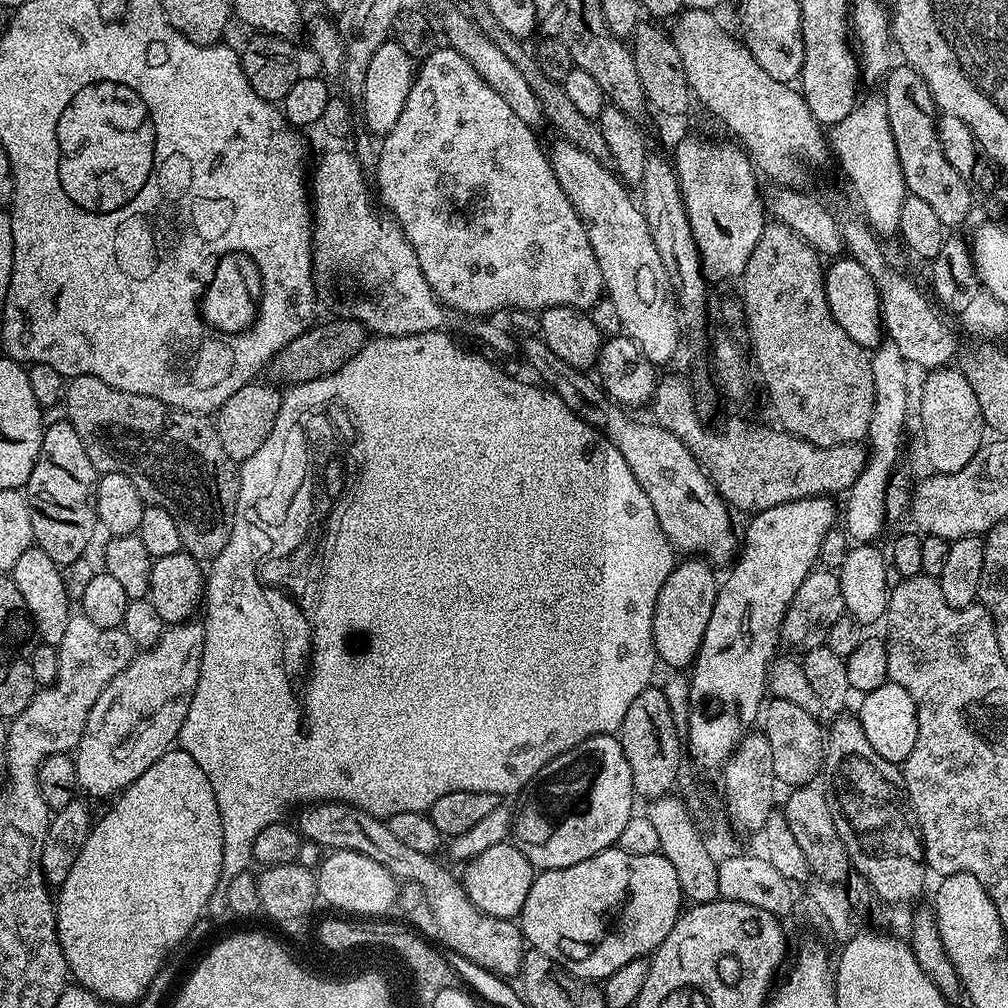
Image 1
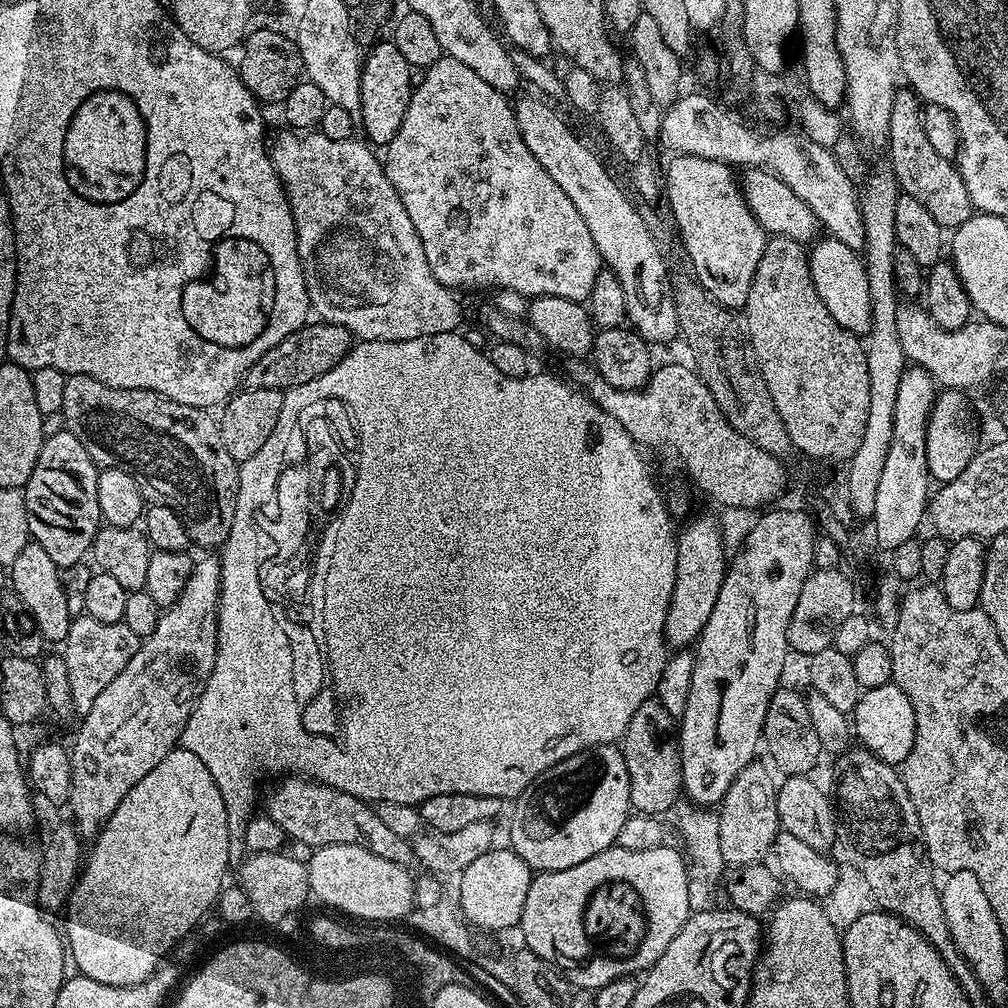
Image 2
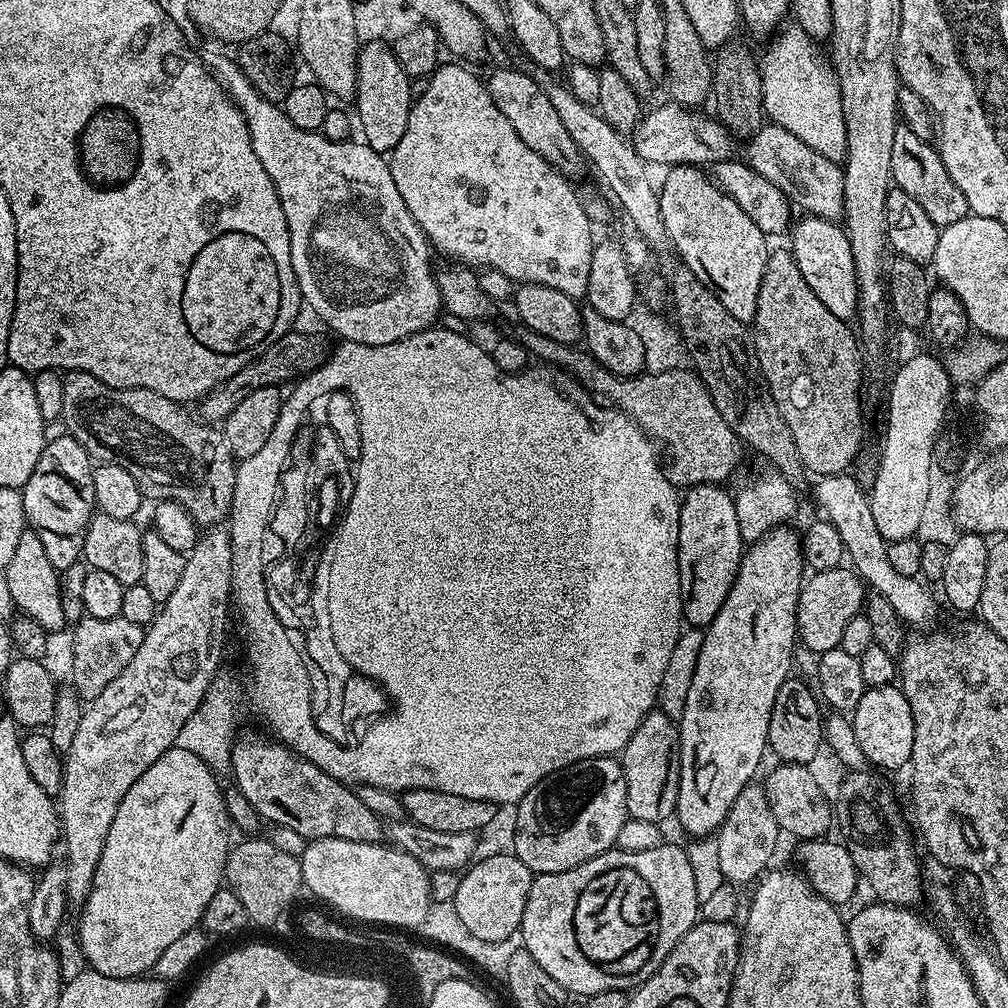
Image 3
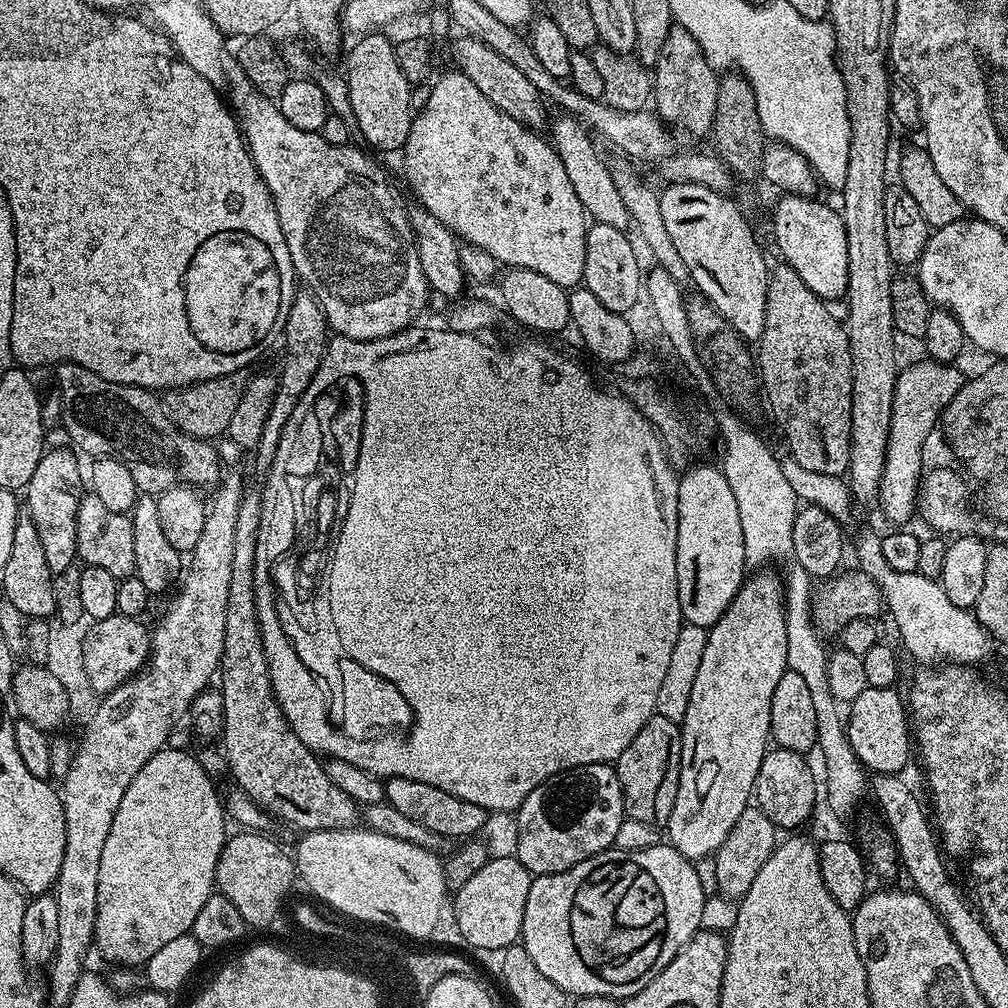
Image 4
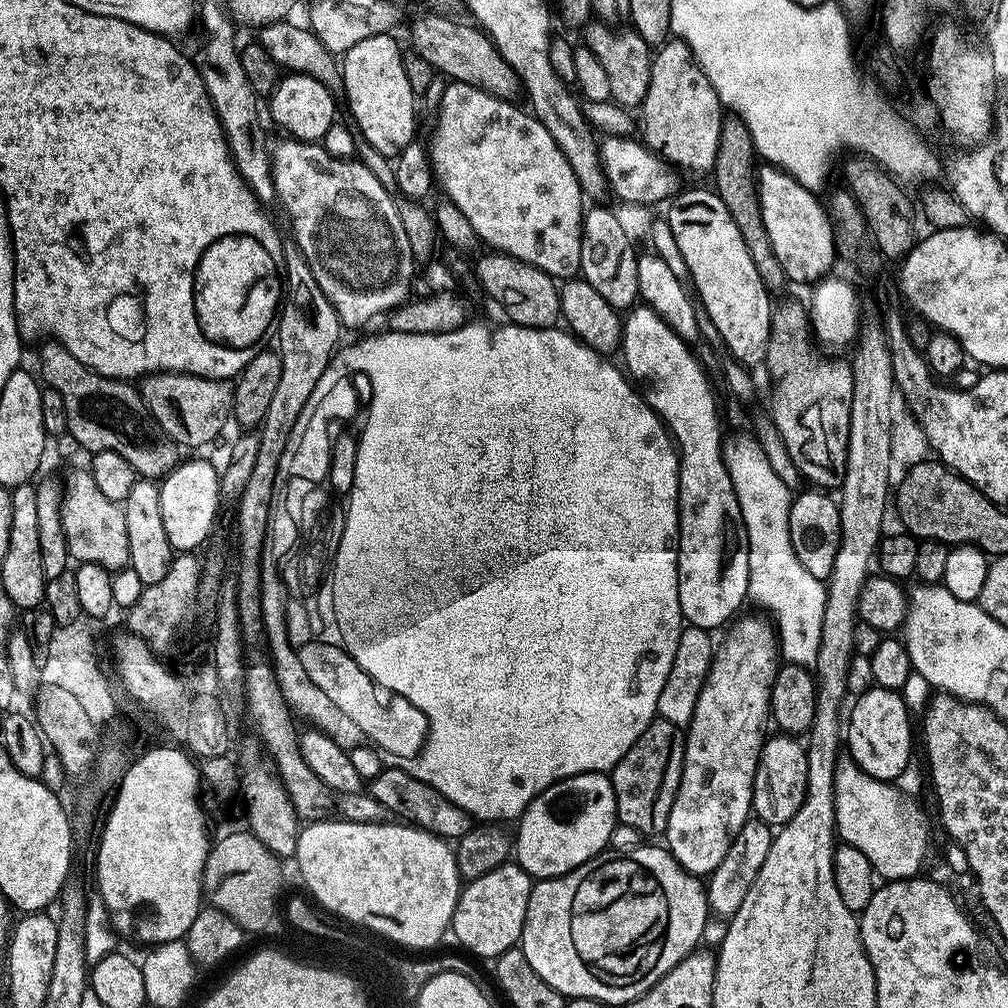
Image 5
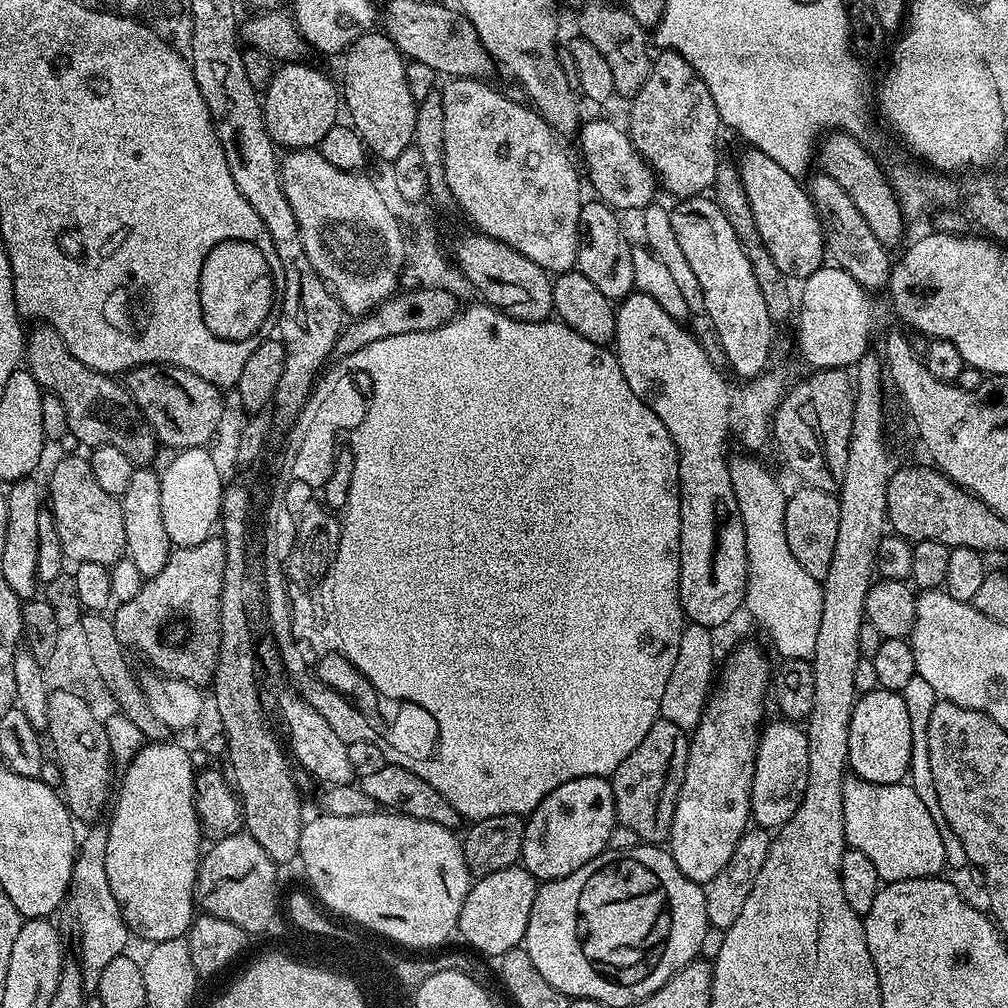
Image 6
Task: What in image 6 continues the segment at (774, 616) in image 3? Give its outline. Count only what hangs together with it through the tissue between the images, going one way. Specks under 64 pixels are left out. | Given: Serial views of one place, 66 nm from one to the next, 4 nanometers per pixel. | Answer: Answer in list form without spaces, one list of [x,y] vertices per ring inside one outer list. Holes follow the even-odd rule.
[[[752,644],[734,649],[720,681],[715,681],[707,697],[700,723],[691,733],[686,774],[666,844],[678,870],[695,884],[706,886],[711,882],[749,827],[758,729],[765,719],[764,695],[769,692],[770,668],[768,672],[763,654]]]

